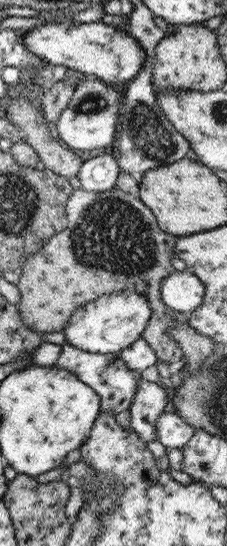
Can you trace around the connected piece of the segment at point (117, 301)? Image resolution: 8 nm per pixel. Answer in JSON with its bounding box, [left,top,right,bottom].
[62,290,151,353]

